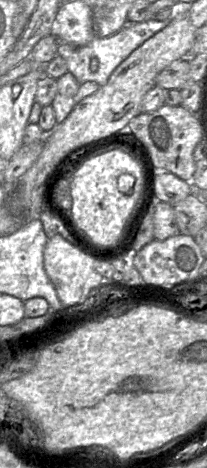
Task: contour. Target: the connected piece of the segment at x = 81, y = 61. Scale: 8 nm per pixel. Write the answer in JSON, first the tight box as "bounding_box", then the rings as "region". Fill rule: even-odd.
{"bounding_box":[58,16,173,86],"region":[[[170,16],[165,21],[157,21],[154,18],[141,23],[127,22],[116,34],[100,38],[95,37],[91,42],[82,47],[74,47],[70,44],[59,42],[58,55],[60,55],[68,66],[68,71],[76,78],[81,85],[88,81],[104,86],[112,72],[139,46],[146,40],[164,29],[173,20]]]}

